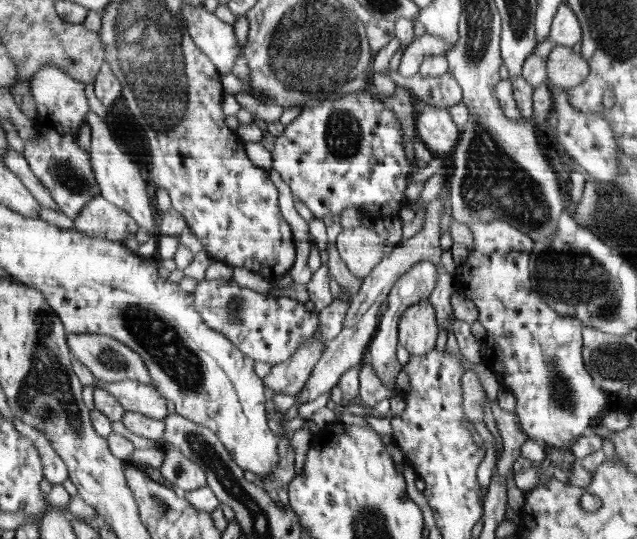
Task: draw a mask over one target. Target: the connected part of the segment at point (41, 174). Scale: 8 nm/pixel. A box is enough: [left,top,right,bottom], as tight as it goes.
[23,62,101,220]

